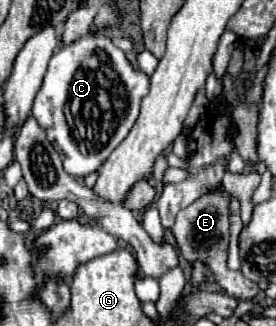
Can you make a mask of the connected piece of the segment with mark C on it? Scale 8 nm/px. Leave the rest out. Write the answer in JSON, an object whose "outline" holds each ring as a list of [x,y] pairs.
{"outline":[[[90,34],[54,52],[44,84],[34,98],[32,116],[60,154],[64,170],[74,178],[84,178],[96,172],[128,136],[148,88],[150,78],[134,68],[110,38]]]}

